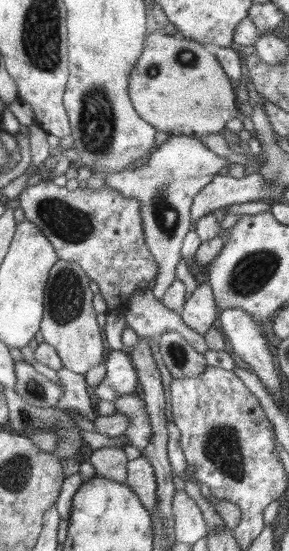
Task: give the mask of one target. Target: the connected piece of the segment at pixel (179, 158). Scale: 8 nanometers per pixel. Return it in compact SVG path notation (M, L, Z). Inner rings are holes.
M170 135L149 156L145 166L136 170L124 169L105 177L105 184L119 191L123 196L141 203L141 221L149 252L158 264L156 286L152 295L159 301L177 281L175 268L182 258L181 247L185 235L191 230L191 208L194 196L211 183L215 175L228 165L226 159L211 152L201 139L185 135Z

